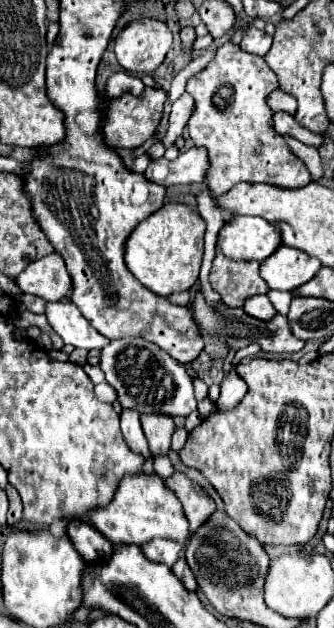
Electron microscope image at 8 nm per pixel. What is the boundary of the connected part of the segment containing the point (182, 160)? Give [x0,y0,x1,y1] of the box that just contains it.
[145,147,209,187]

